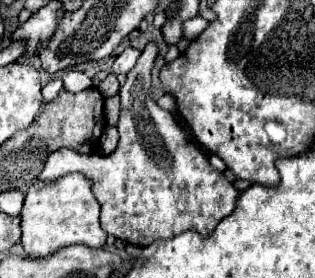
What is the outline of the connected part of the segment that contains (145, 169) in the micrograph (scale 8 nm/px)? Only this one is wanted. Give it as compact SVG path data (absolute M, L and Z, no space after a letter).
M148 42L120 88L122 108L118 148L106 158L88 158L68 148L60 148L48 156L46 166L40 172L40 180L52 180L74 172L84 174L92 182L92 192L102 206L102 228L106 234L136 246L172 238L188 228L196 228L206 236L234 210L238 196L232 182L216 172L210 166L208 156L188 140L174 116L152 100L150 74L156 56L158 44Z

